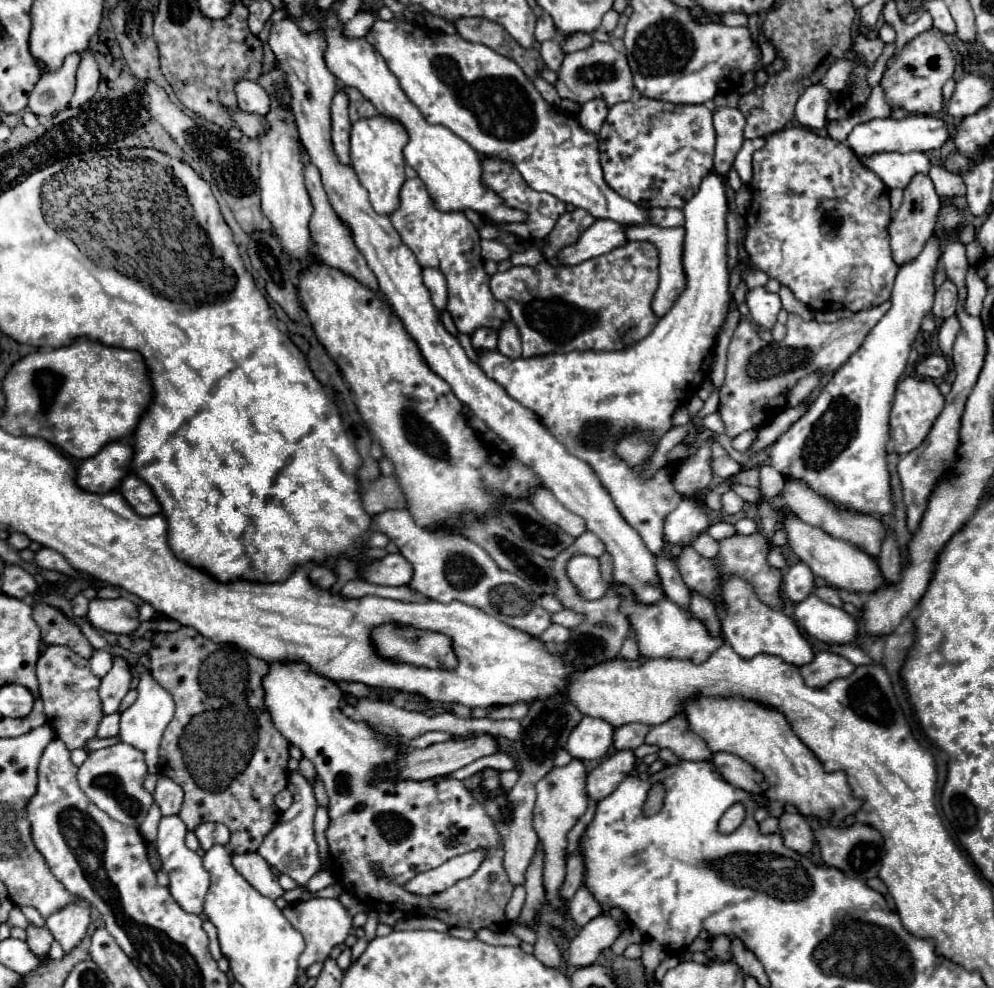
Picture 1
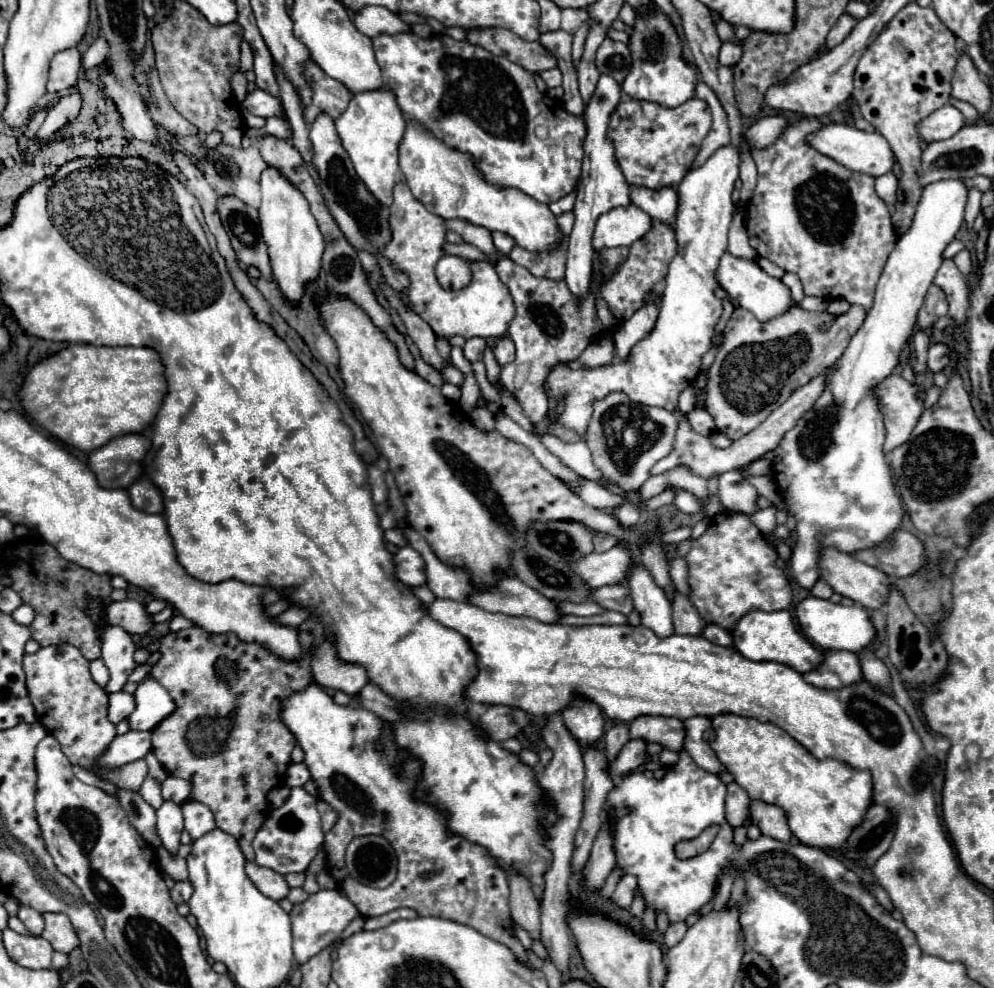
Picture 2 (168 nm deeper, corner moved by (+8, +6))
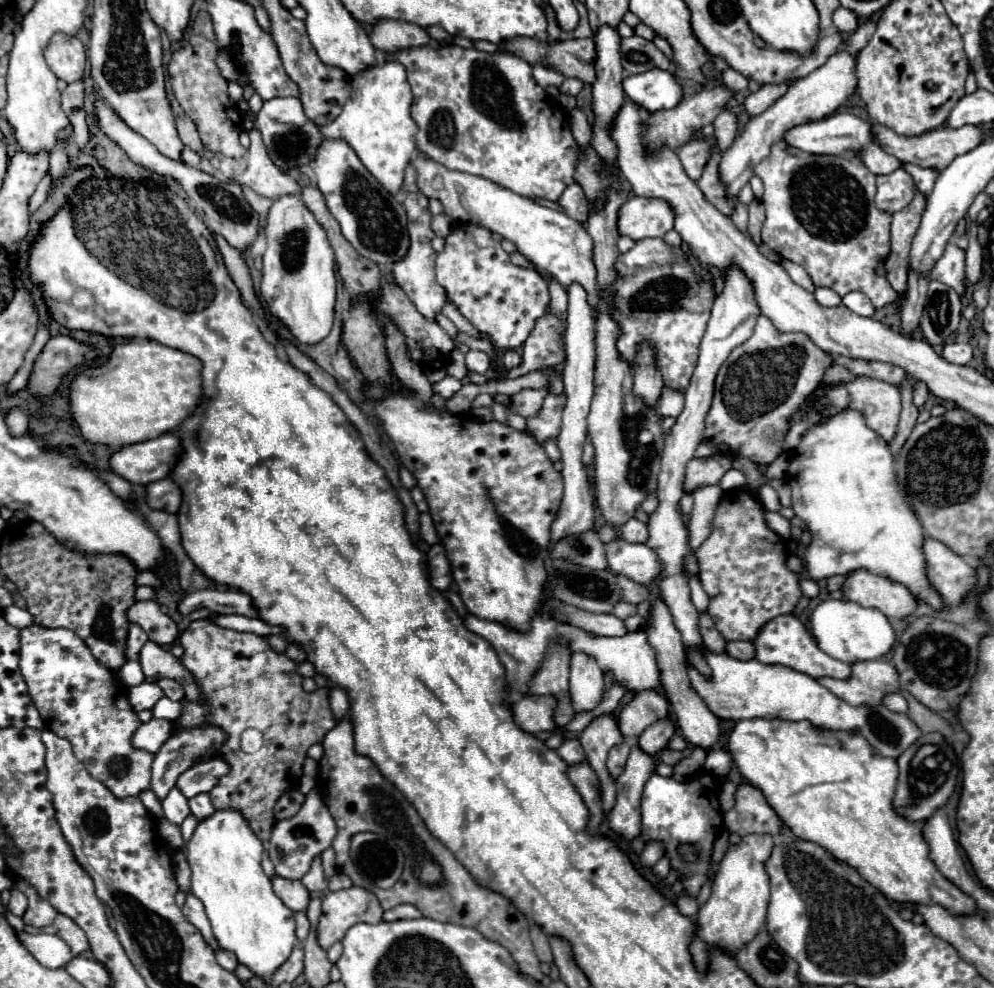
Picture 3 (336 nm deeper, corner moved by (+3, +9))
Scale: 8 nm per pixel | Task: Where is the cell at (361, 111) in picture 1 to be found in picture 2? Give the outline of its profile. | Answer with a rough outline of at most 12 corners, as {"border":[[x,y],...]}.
{"border":[[315,62],[313,80],[313,102],[303,114],[311,124],[319,112],[333,118],[347,110],[353,94],[329,78]]}

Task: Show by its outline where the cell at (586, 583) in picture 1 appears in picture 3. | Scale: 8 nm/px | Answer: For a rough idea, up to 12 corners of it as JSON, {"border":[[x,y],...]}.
{"border":[[606,543],[610,571],[644,585],[656,581],[662,563],[650,547]]}

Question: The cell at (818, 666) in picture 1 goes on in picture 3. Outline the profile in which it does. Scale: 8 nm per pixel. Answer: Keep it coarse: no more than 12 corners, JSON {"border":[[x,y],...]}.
{"border":[[888,661],[852,665],[848,681],[818,679],[838,699],[874,705],[900,691]]}

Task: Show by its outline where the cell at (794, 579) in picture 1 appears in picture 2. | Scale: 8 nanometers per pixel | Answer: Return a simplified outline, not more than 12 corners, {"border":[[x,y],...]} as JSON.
{"border":[[961,180],[925,186],[875,304],[823,394],[773,450],[797,520],[793,580],[819,548],[885,542],[903,506],[877,386],[899,366]]}

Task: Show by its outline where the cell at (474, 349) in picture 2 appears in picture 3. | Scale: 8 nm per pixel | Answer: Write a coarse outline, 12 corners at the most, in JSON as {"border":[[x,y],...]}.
{"border":[[468,351],[468,371],[486,373],[490,357],[482,351]]}

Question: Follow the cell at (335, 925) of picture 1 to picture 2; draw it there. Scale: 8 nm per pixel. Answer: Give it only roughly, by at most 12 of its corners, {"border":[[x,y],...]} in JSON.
{"border":[[319,890],[289,914],[295,960],[333,944],[359,910]]}

